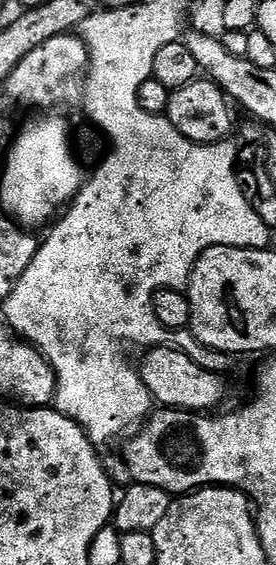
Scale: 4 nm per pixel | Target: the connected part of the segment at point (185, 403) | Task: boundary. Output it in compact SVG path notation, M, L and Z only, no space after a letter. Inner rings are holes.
M174 347L150 348L143 353L144 361L139 361L140 377L146 382L146 390L150 390L153 401L161 409L179 410L208 414L224 400L228 388L224 385L225 377L219 372L211 372L201 368L194 358ZM212 408L212 409L211 409Z

